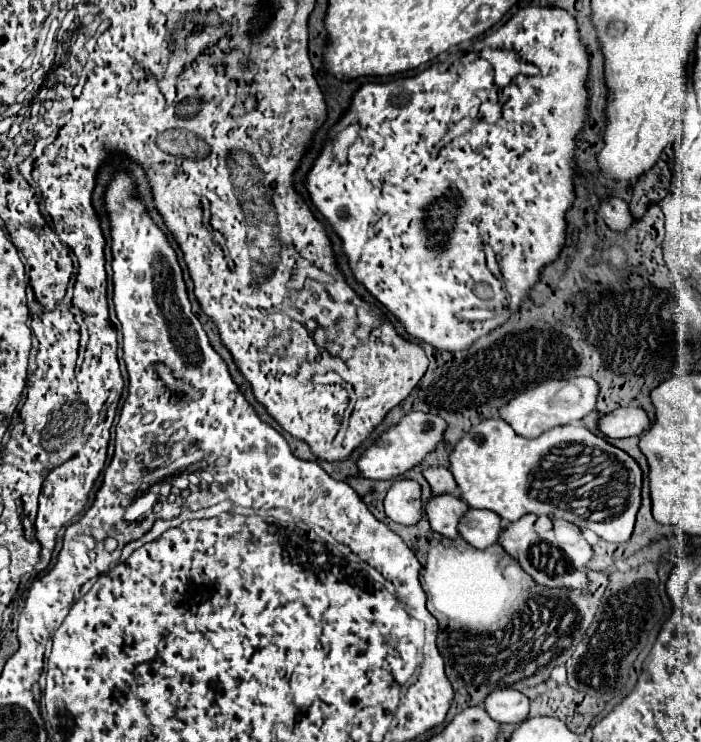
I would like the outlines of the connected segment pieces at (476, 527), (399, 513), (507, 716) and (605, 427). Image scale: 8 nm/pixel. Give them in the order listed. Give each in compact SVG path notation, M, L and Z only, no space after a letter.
M470 508L462 518L460 518L460 524L458 524L458 534L474 548L486 548L486 546L492 546L498 542L498 534L502 532L502 520L498 518L498 514L490 512L490 510L476 510L476 508Z
M396 480L384 498L386 516L398 524L410 526L424 516L420 502L420 486L414 480Z
M494 690L486 696L486 712L500 724L520 724L528 718L530 700L518 690Z
M626 406L618 408L598 420L598 430L604 438L628 438L628 436L640 436L644 430L648 430L650 422L642 408L638 406Z

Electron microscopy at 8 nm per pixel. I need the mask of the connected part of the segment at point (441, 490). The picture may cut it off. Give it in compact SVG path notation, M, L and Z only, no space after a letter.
M426 468L422 470L422 476L430 484L432 494L446 494L446 492L456 490L456 482L448 468Z

